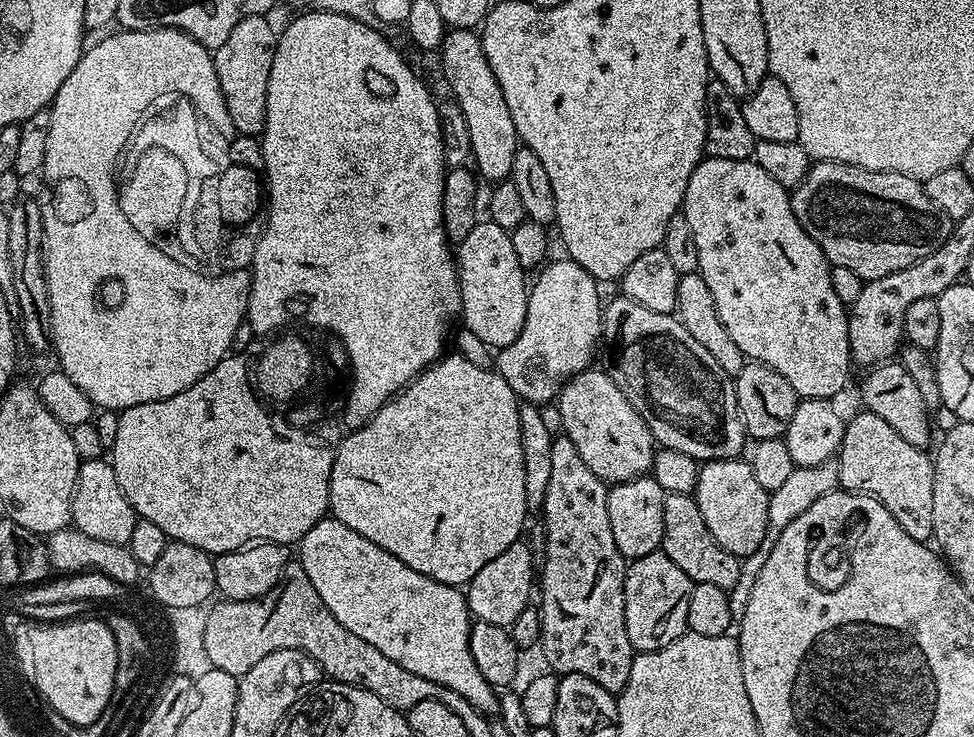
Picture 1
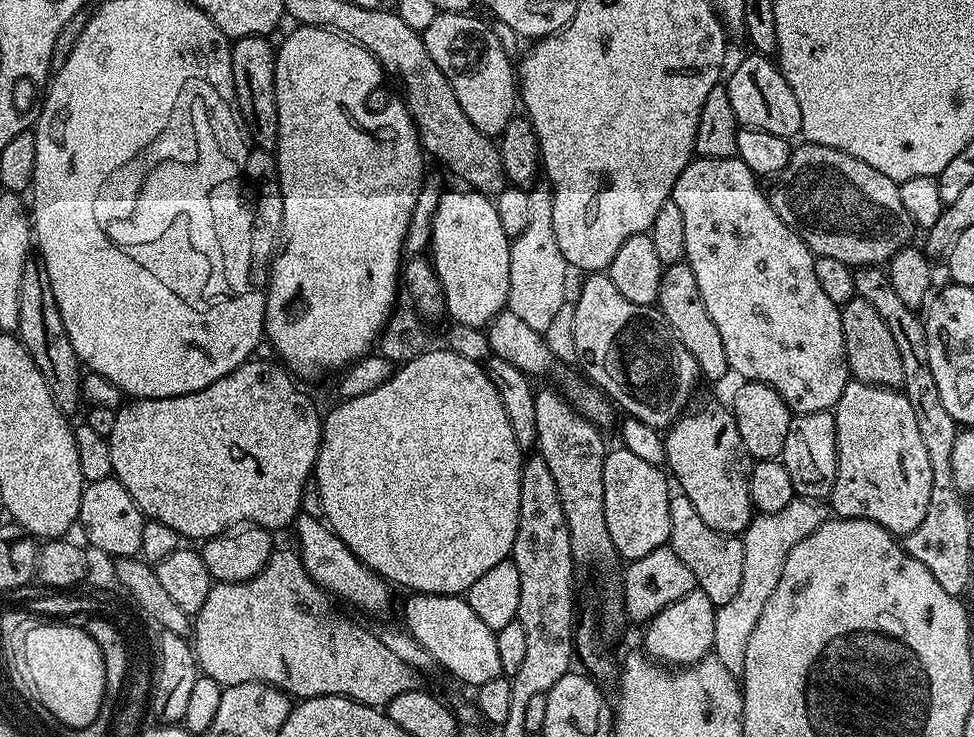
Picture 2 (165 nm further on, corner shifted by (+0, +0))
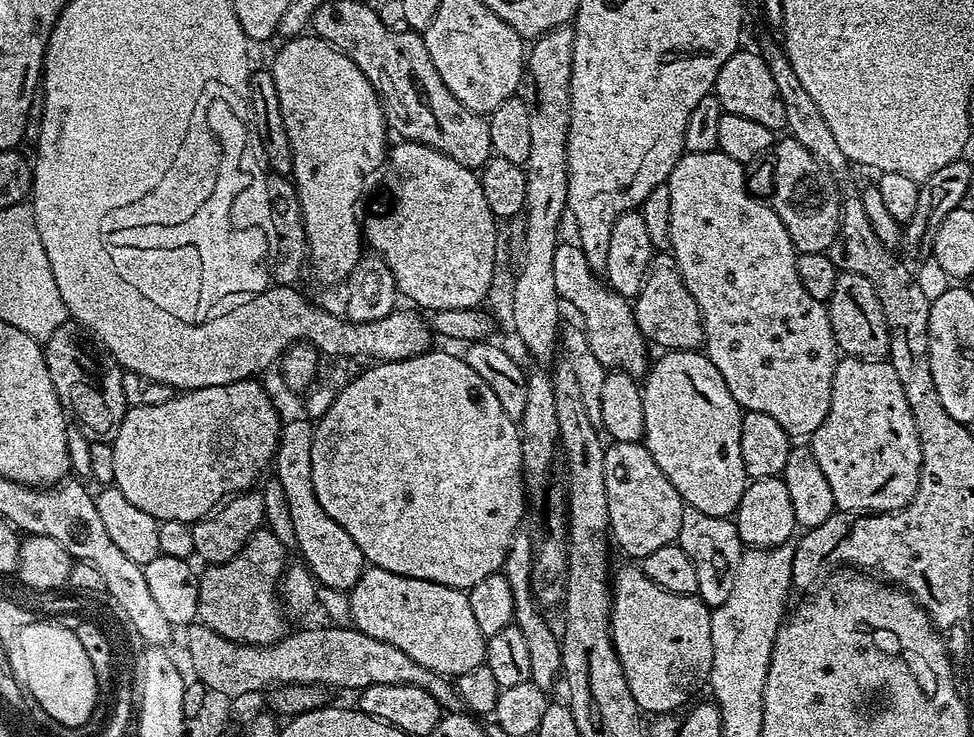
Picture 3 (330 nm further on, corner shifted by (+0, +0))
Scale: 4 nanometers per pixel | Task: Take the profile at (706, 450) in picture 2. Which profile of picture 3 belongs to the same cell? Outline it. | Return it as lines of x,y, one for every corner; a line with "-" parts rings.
665,351
661,356
664,357
657,364
655,361
649,367
642,384
646,414
643,443
648,445
654,462
658,462
658,470
670,478
687,507
702,510
702,514
731,517
746,487
740,445
740,403
730,394
730,386
726,386
722,374
718,374
718,366
703,351

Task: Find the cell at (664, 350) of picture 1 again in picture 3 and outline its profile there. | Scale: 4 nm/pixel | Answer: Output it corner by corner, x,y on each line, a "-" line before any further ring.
561,242
554,250
554,286
561,301
565,305
573,304
584,315
584,336
588,339
588,348
604,370
643,377
650,367
650,345
642,330
638,330
633,305
625,297
613,292
598,275
597,269
592,268
590,262
586,262
586,254
579,243
571,243

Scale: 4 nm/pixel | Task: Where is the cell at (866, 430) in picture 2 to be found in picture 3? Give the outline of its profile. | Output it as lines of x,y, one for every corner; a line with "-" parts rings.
853,356
837,359
830,410
822,426
812,433
810,449
829,483
833,502
839,511
855,513
859,510
864,514
896,512
912,501
920,481
920,439
906,394
902,394
902,382
898,382
898,374
894,374
894,366
887,359
863,360

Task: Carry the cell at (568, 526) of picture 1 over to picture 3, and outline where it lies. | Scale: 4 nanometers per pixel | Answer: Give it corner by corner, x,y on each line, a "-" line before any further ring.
565,26
535,37
526,52
526,84
532,87
530,95
530,158
526,165
526,221
522,246
524,257
516,272
516,285
512,288
512,328
524,348
536,360
551,361
557,355
556,343
560,340
560,308
562,301
554,286
554,250
561,243
560,223
568,212
568,127
572,113
570,74
574,58
574,31

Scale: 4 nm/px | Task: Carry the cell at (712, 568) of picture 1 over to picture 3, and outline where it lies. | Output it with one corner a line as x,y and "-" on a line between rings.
685,507
682,510
682,530
678,541
680,548
686,550
686,558
694,562
698,574
696,595
709,609
722,606
730,598
734,578
738,578
738,562
746,545
740,540
735,519
714,514
702,514
702,510

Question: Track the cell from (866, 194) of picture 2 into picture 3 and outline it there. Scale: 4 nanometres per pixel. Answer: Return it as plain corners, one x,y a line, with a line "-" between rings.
784,138
774,148
776,165
772,168
772,208
782,218
797,253
827,252
840,229
842,192
836,189
837,177
796,140

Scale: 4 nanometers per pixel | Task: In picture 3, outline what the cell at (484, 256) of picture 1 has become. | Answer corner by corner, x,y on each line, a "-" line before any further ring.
400,140
391,145
386,156
387,172
388,208
363,217
362,235
367,247
373,248
371,251
394,270
399,295
409,296
417,309
428,308
429,313
483,305
496,276
498,220
490,206
486,206
479,175
473,169
458,166
454,158
413,140

